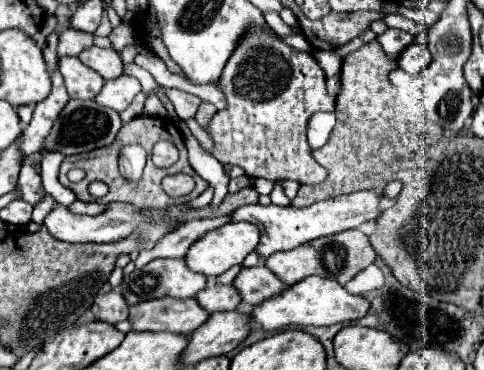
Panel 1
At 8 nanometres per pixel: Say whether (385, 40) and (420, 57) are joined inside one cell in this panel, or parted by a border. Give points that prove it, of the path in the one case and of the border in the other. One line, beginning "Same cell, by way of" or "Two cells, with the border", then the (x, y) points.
Two cells, with the border (396, 63), (398, 61), (398, 58), (400, 57), (400, 54), (403, 54), (403, 51), (407, 49), (408, 46), (411, 46), (412, 42), (414, 42)

